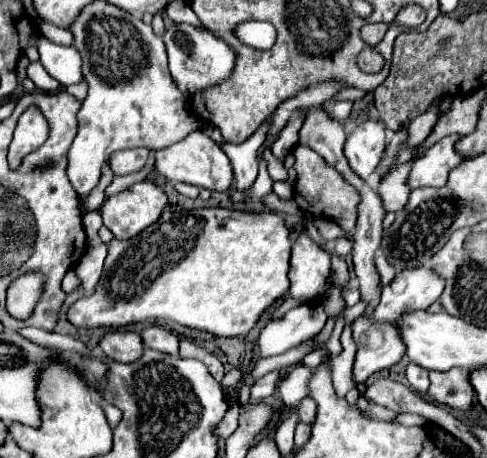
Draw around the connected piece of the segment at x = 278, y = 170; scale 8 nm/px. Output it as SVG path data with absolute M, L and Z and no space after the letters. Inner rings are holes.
M268 146L268 148L264 148L262 158L266 160L268 174L270 174L270 178L272 178L272 180L288 180L288 172L286 172L286 168L284 168L284 166L282 166L282 162L278 162L278 158L272 154L270 146Z

